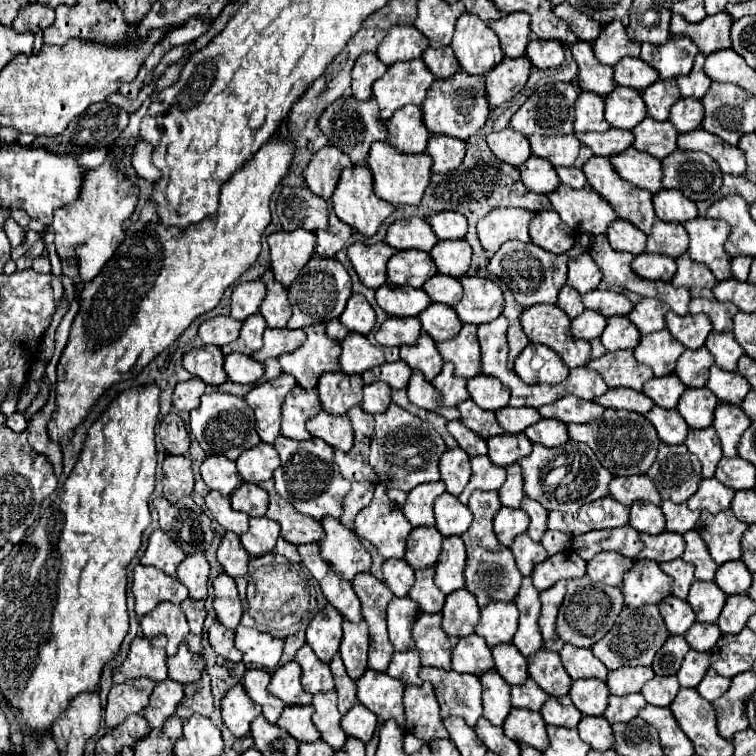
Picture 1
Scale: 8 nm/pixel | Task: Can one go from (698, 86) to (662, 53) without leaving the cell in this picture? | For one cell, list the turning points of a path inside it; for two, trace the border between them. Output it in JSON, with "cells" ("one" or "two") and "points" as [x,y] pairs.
{"cells":"two","points":[[676,79],[680,76],[689,74],[692,71],[694,60],[696,59],[696,56],[700,53]]}

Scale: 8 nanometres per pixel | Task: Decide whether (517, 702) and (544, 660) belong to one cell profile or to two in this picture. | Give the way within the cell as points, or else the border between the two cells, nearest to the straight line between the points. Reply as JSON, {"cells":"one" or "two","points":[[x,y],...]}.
{"cells":"two","points":[[529,677],[549,696]]}

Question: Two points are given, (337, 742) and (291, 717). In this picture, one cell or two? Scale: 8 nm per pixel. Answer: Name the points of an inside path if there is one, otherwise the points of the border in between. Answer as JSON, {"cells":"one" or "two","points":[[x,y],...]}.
{"cells":"two","points":[[312,703],[313,707],[315,708],[312,720],[314,726],[316,726],[316,728],[318,728],[318,730],[320,731],[321,739]]}

